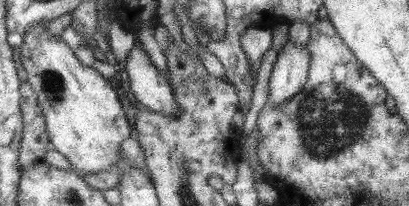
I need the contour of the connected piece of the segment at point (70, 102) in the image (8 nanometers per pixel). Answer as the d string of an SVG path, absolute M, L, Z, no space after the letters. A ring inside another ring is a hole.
M48 23L33 26L25 35L19 52L24 70L28 74L27 80L31 82L38 93L39 103L46 117L46 128L54 151L65 155L75 170L81 175L97 173L113 169L121 159L121 143L131 137L131 128L127 113L121 105L116 86L109 79L105 79L95 68L83 65L75 51L61 39L48 30Z

